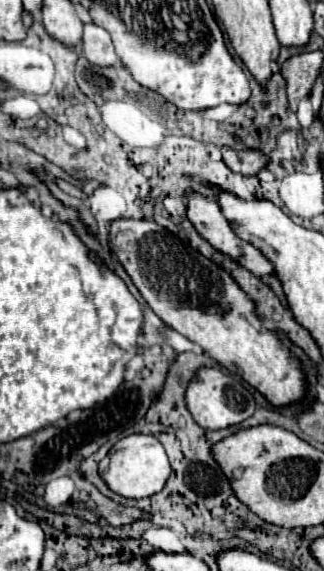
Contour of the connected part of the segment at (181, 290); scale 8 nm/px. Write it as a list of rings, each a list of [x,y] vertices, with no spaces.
[[[113,220],[109,230],[109,244],[117,260],[123,264],[125,272],[149,304],[149,308],[173,330],[195,342],[211,358],[215,358],[223,368],[239,374],[253,388],[257,388],[273,406],[285,406],[297,402],[305,396],[305,378],[299,362],[291,356],[287,348],[281,346],[275,332],[269,330],[255,312],[255,302],[235,284],[235,280],[219,268],[215,262],[207,260],[203,254],[195,252],[189,244],[181,242],[175,234],[163,226],[147,220]]]

